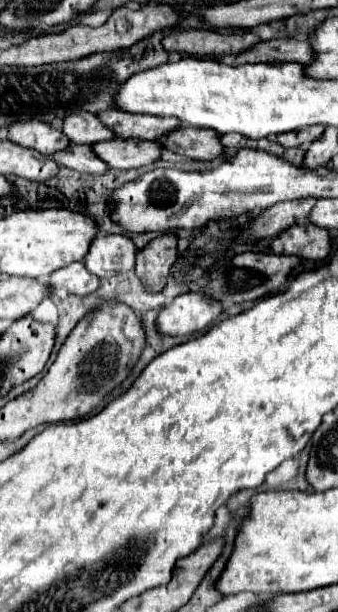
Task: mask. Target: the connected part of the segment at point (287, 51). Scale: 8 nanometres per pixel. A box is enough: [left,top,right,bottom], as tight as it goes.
[220,39,312,65]

